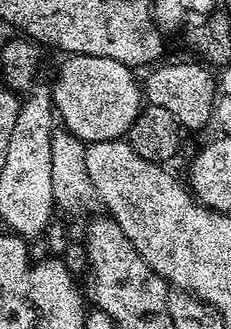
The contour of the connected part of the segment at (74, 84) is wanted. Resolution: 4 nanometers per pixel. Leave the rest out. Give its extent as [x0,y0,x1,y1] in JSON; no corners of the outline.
[51,53,143,143]

